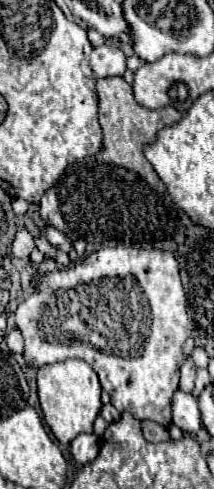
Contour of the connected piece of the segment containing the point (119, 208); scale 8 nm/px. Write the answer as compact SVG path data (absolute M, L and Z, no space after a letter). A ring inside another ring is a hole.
M123 77L97 79L97 95L103 149L91 159L69 167L63 179L43 195L39 203L41 219L45 225L73 237L73 241L85 239L95 247L135 245L139 249L155 247L175 251L187 235L191 221L179 213L153 165L145 161L143 167L143 141L145 145L155 143L161 127L177 123L181 113L175 107L147 109L139 105L133 97L131 85L125 83Z

